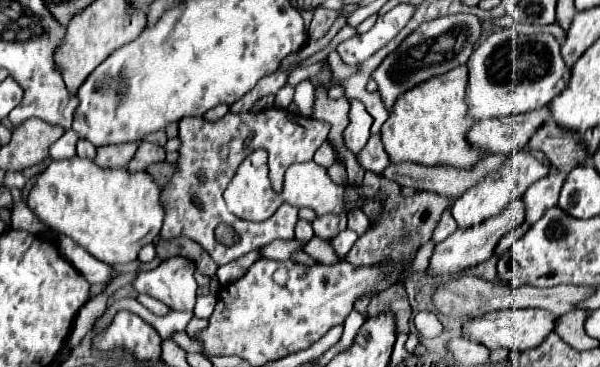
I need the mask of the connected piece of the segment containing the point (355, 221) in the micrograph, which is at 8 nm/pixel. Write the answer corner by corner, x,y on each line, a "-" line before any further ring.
355,209
347,213
347,227
355,231
359,236
367,231
370,221
361,209

